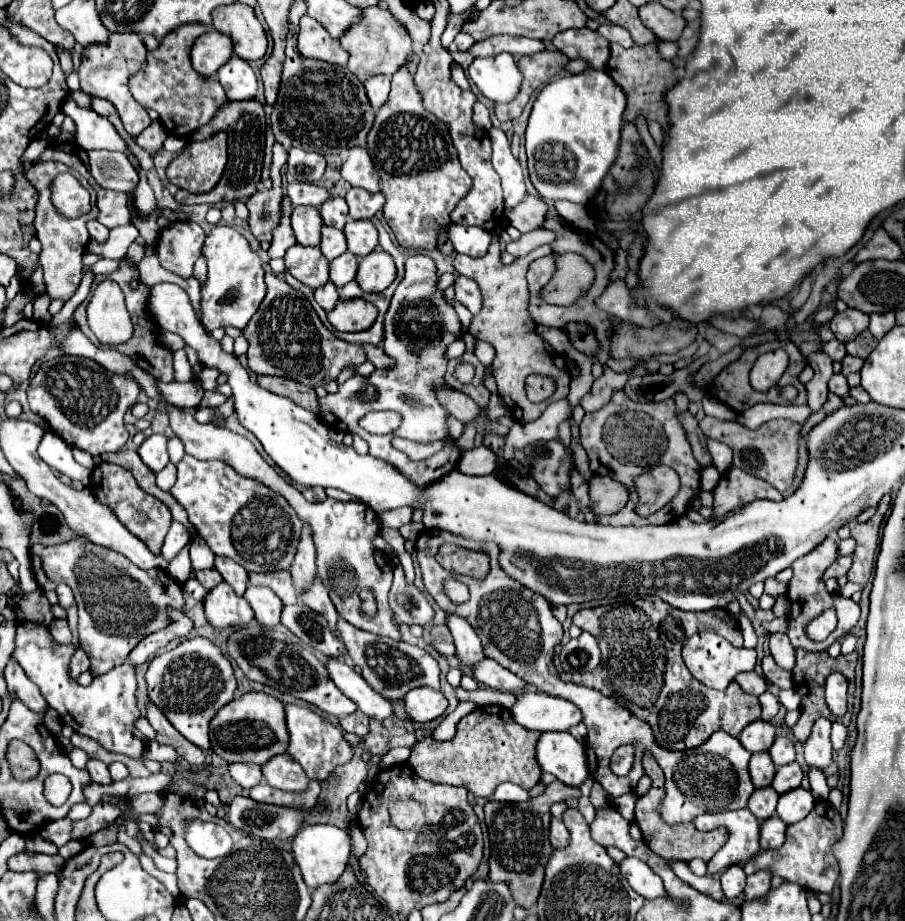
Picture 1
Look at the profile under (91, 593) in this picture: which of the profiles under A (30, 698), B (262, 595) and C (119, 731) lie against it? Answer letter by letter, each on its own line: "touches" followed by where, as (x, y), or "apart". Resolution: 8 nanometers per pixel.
A: apart
B: apart
C: touches (111, 669)

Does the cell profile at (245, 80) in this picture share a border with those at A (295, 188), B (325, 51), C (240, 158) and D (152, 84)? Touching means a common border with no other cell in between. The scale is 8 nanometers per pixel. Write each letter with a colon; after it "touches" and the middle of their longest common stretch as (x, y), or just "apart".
A: apart
B: apart
C: touches (240, 100)
D: touches (221, 87)

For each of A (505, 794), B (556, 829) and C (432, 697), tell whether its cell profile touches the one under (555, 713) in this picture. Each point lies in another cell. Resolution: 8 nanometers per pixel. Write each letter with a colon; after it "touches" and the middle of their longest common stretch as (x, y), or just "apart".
A: apart
B: apart
C: apart

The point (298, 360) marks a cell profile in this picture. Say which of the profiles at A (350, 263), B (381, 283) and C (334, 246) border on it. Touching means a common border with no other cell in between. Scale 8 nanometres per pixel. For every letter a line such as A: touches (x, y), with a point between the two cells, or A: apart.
A: apart
B: apart
C: apart

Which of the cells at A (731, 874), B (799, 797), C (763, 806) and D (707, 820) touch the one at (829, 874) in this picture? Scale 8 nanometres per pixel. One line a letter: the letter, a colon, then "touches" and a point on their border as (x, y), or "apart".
A: touches (743, 869)
B: touches (804, 817)
C: apart
D: touches (752, 857)

